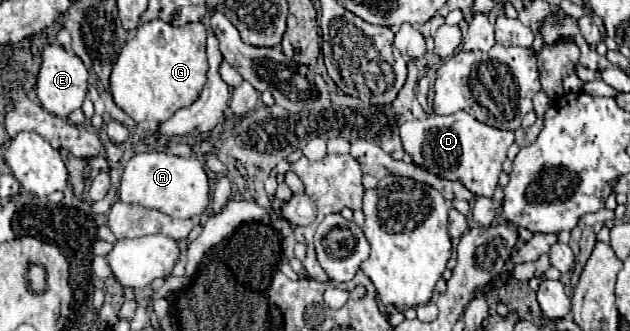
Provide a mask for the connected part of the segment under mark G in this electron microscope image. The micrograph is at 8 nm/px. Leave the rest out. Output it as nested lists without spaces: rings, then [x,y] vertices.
[[[162,19],[144,21],[118,55],[110,75],[110,91],[116,105],[136,123],[162,123],[198,99],[206,83],[206,69],[206,27],[200,21],[184,27],[172,27]]]

